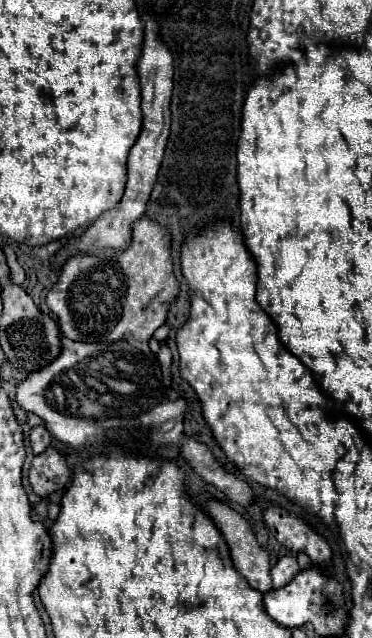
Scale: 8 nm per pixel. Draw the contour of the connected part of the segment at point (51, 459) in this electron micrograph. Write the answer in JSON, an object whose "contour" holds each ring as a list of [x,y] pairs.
{"contour":[[[49,447],[41,455],[33,457],[29,467],[29,483],[39,497],[47,497],[53,491],[63,489],[69,483],[69,467],[65,463],[65,457]]]}

